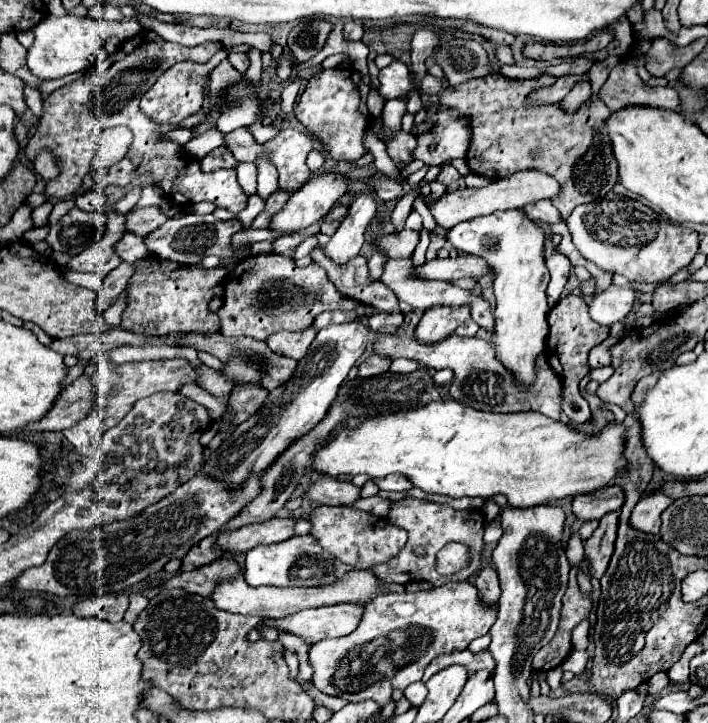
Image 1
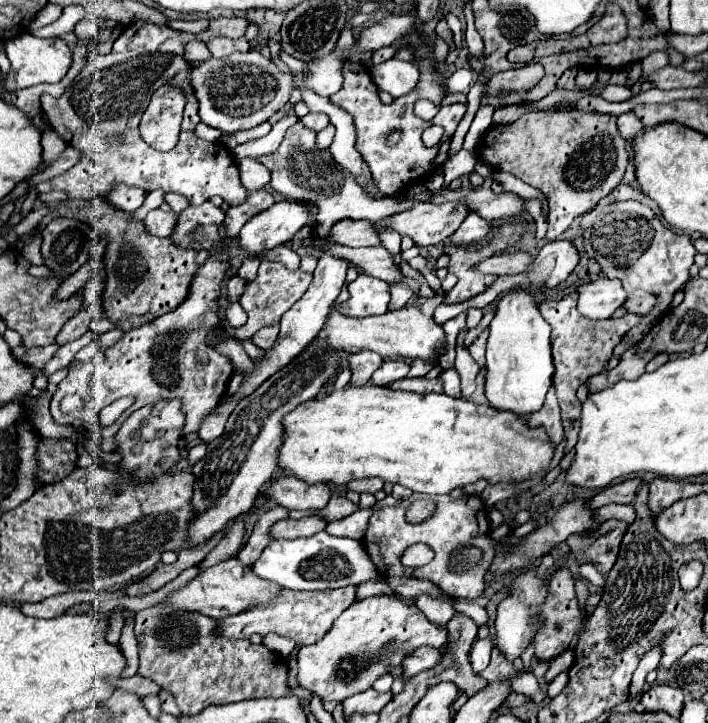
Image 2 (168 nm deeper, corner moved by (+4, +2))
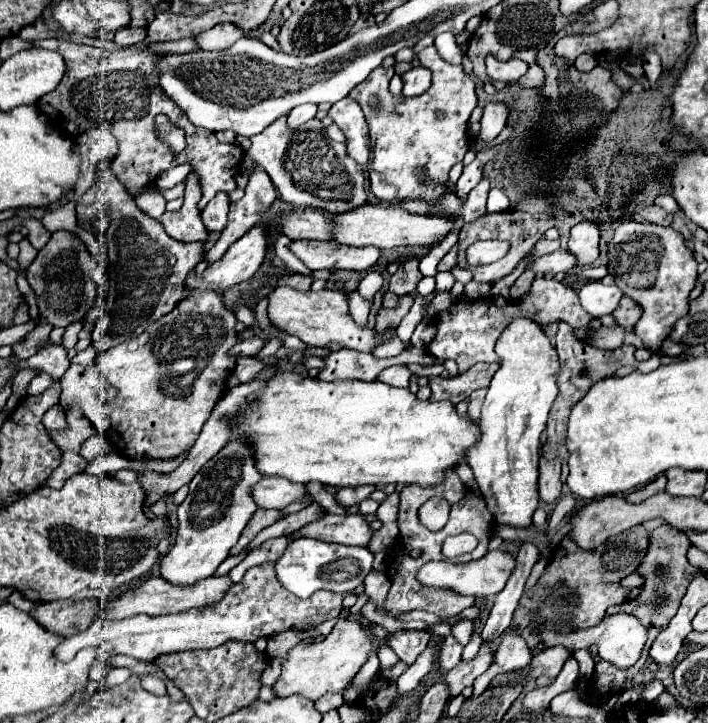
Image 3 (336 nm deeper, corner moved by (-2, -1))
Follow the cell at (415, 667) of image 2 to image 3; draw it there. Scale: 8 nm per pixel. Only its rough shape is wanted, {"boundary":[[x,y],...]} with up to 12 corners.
{"boundary":[[419,630],[393,636],[391,648],[405,664],[413,664],[427,648]]}

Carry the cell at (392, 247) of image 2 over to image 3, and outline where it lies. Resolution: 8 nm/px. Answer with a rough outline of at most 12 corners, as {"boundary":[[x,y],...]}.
{"boundary":[[383,270],[367,274],[357,290],[363,298],[373,300],[383,286]]}

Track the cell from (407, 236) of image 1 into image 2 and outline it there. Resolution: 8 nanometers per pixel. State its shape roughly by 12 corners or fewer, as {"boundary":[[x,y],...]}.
{"boundary":[[343,219],[329,229],[331,241],[347,247],[379,245],[371,223]]}

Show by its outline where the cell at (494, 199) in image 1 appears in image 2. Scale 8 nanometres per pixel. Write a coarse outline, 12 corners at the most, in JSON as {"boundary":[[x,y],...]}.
{"boundary":[[421,203],[373,225],[419,247],[449,239],[469,209]]}

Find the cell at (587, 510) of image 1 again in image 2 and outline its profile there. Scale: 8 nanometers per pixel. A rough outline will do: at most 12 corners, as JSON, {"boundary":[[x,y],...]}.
{"boundary":[[629,479],[605,487],[589,501],[599,507],[633,503],[643,479]]}

